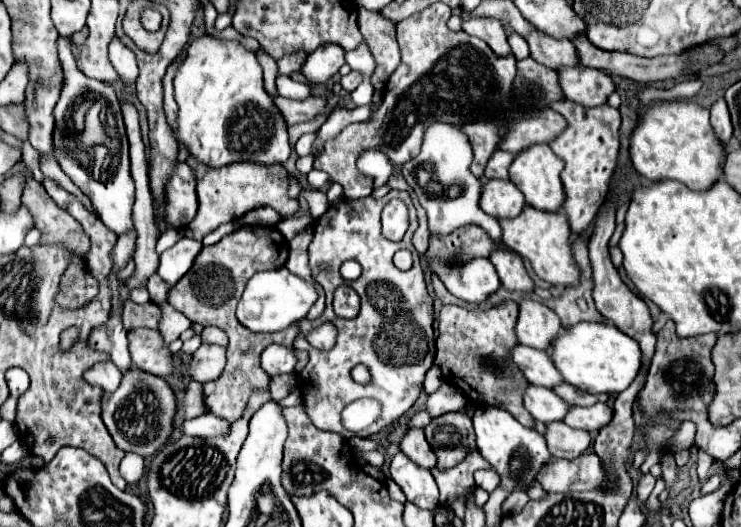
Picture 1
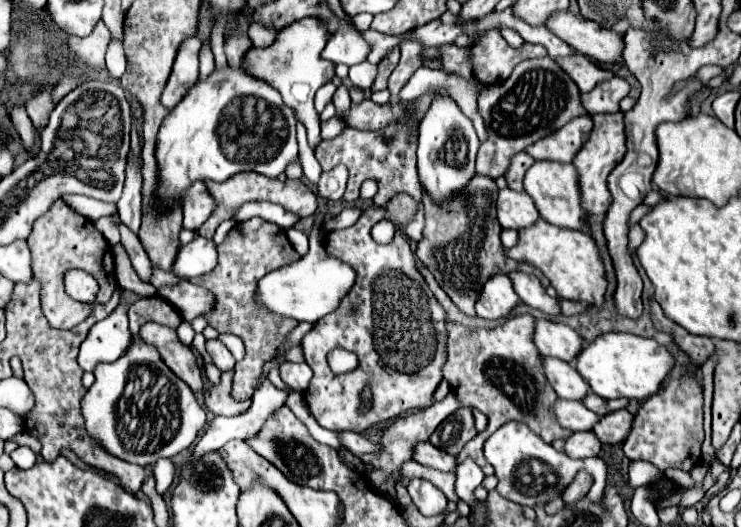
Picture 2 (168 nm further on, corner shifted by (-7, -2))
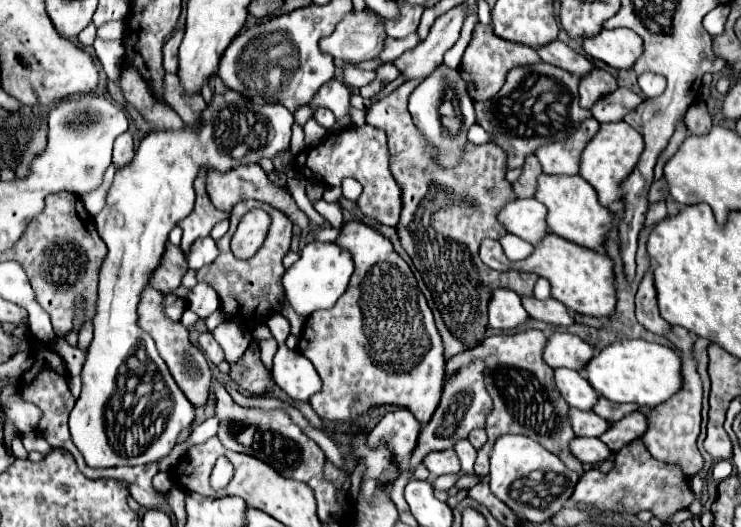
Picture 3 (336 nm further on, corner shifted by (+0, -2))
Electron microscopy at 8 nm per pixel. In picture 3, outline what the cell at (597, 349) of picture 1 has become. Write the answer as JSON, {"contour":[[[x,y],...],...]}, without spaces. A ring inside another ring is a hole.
{"contour":[[[617,340],[599,350],[585,364],[585,378],[599,396],[611,402],[635,402],[653,408],[665,402],[681,386],[681,358],[673,348],[647,340]]]}

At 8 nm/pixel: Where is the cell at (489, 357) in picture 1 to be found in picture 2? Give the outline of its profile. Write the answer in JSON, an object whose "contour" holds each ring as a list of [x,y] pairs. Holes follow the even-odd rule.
{"contour":[[[530,314],[516,316],[492,330],[468,330],[452,322],[446,322],[446,328],[450,332],[450,338],[444,380],[450,384],[454,396],[462,406],[478,408],[488,416],[488,428],[468,442],[468,446],[458,454],[458,462],[470,456],[476,460],[476,464],[484,470],[486,476],[494,474],[494,468],[484,462],[482,446],[486,438],[490,438],[490,434],[498,430],[498,426],[510,420],[526,424],[548,444],[558,438],[566,440],[572,434],[572,430],[562,428],[554,418],[554,402],[558,400],[558,396],[542,374],[542,356],[534,346],[534,318]]]}

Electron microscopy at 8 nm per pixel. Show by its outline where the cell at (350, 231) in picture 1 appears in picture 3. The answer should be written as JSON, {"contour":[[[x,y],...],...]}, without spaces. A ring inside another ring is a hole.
{"contour":[[[357,220],[343,224],[335,244],[351,254],[355,272],[351,276],[349,288],[337,300],[337,304],[329,310],[311,314],[303,324],[299,336],[299,352],[313,362],[323,380],[323,388],[311,396],[309,404],[323,420],[347,422],[359,418],[371,408],[389,404],[407,408],[415,418],[421,418],[421,422],[427,424],[441,398],[445,356],[443,340],[435,326],[433,312],[427,306],[423,292],[417,288],[411,268],[393,250],[393,244],[383,234]]]}

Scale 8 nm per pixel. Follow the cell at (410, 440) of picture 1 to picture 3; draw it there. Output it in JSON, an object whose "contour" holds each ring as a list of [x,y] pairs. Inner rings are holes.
{"contour":[[[443,450],[443,452],[429,452],[423,458],[425,468],[431,472],[431,476],[441,476],[441,474],[457,474],[459,472],[459,460],[455,450]]]}

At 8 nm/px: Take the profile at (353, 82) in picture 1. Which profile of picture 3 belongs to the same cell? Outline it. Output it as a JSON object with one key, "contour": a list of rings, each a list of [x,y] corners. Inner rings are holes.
{"contour":[[[319,108],[313,118],[323,126],[323,128],[331,128],[335,124],[335,114],[329,108]]]}

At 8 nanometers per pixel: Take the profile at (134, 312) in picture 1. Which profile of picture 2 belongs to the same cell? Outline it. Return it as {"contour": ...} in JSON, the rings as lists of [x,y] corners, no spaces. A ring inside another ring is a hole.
{"contour":[[[150,296],[150,298],[138,300],[130,306],[128,320],[130,320],[130,332],[138,334],[140,326],[146,322],[158,322],[158,324],[164,324],[170,328],[178,328],[182,322],[182,316],[162,296]]]}

